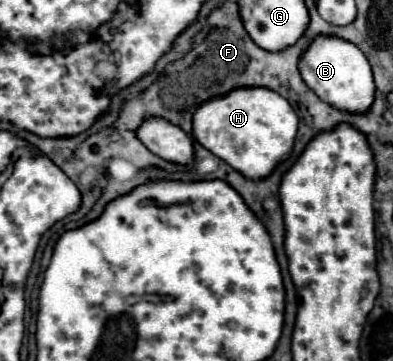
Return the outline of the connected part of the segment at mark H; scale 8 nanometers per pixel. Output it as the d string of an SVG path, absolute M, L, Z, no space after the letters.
M263 87L231 89L227 97L215 97L215 101L199 105L193 115L193 137L247 179L267 177L291 153L295 135L297 115L289 101Z

